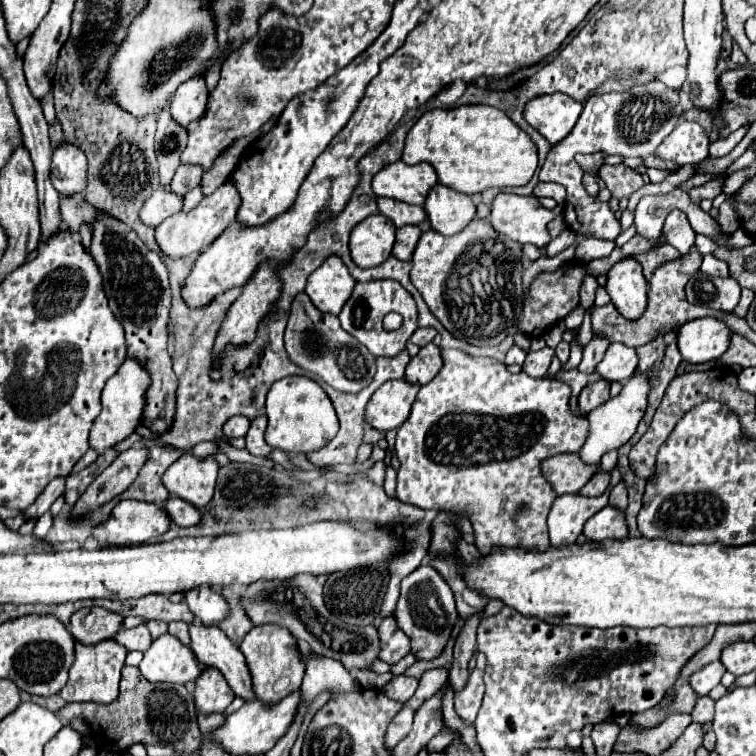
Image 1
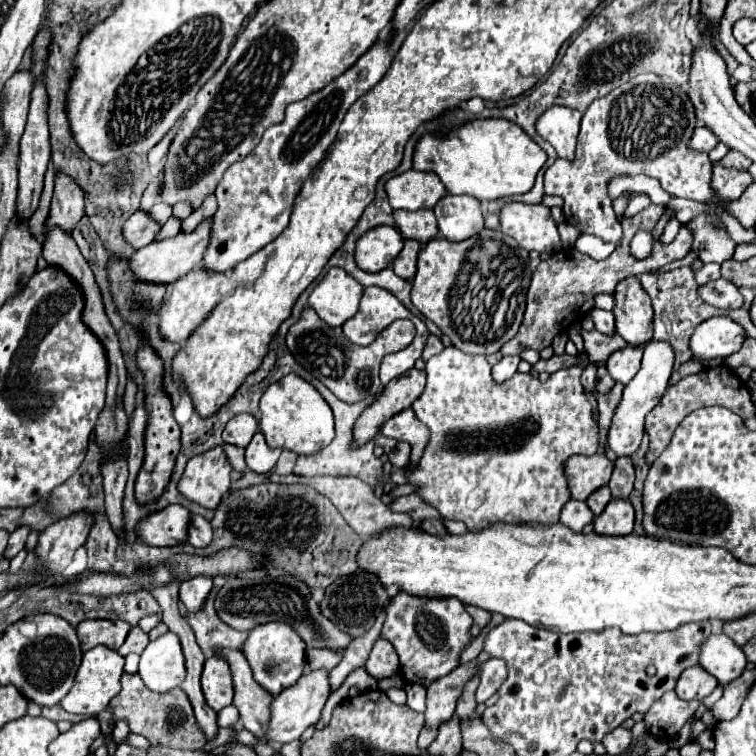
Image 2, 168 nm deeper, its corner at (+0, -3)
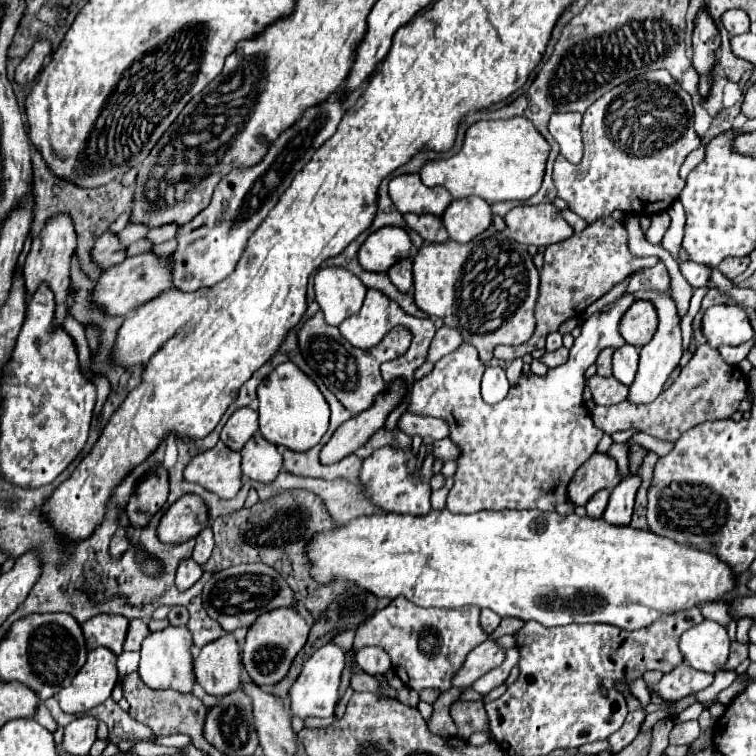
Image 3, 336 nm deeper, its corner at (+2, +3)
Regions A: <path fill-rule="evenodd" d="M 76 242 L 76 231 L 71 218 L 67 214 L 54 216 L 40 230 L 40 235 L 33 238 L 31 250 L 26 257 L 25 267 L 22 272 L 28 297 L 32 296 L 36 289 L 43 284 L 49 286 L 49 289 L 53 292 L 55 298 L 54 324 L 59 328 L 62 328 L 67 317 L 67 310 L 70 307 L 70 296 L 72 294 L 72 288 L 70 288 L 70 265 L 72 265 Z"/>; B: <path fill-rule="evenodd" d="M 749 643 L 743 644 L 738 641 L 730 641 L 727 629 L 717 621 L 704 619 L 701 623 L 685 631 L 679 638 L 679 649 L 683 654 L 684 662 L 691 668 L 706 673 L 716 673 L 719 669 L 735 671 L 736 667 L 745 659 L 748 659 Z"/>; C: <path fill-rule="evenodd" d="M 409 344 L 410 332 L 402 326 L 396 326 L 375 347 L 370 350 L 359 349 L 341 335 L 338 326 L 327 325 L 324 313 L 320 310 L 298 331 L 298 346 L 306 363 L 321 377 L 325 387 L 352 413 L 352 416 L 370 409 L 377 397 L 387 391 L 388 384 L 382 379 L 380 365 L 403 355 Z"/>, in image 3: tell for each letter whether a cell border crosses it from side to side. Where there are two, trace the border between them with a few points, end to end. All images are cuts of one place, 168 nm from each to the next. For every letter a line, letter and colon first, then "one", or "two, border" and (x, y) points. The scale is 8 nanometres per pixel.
A: one
B: two, border (732, 641), (729, 644), (729, 651), (722, 668)
C: one

